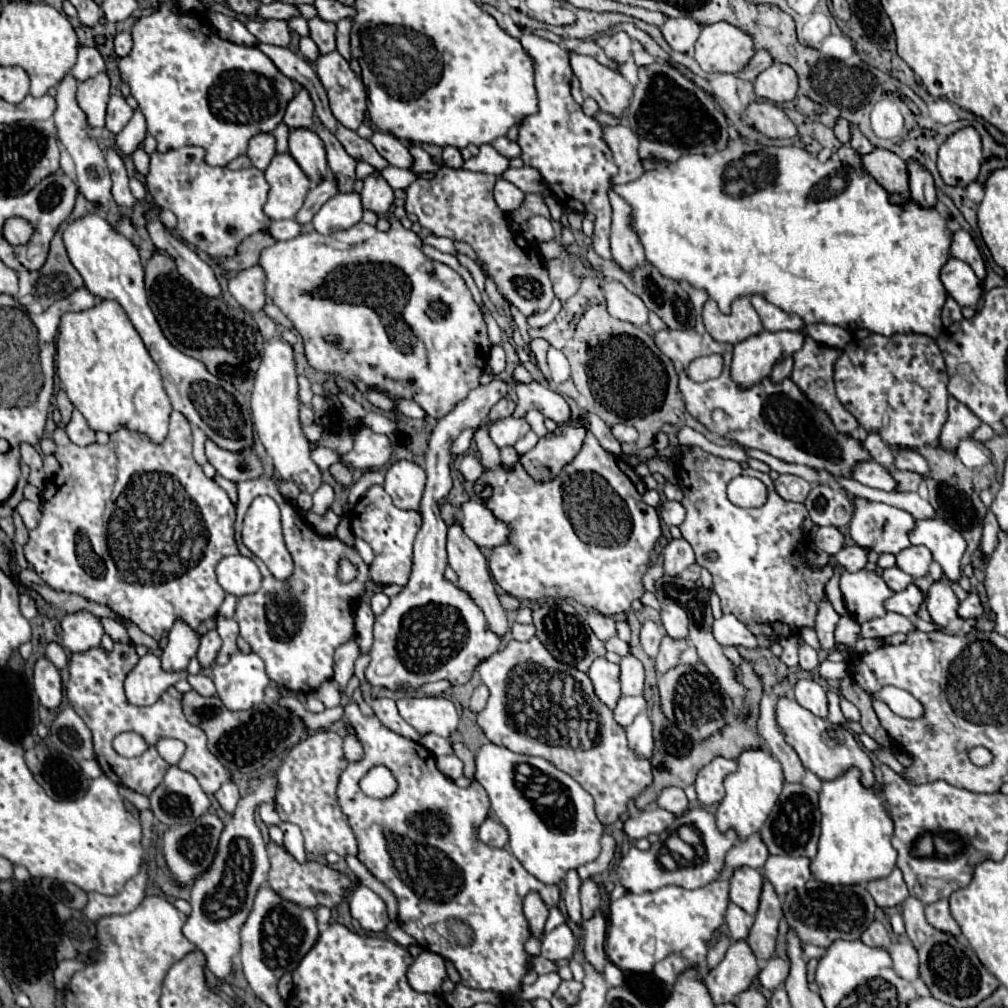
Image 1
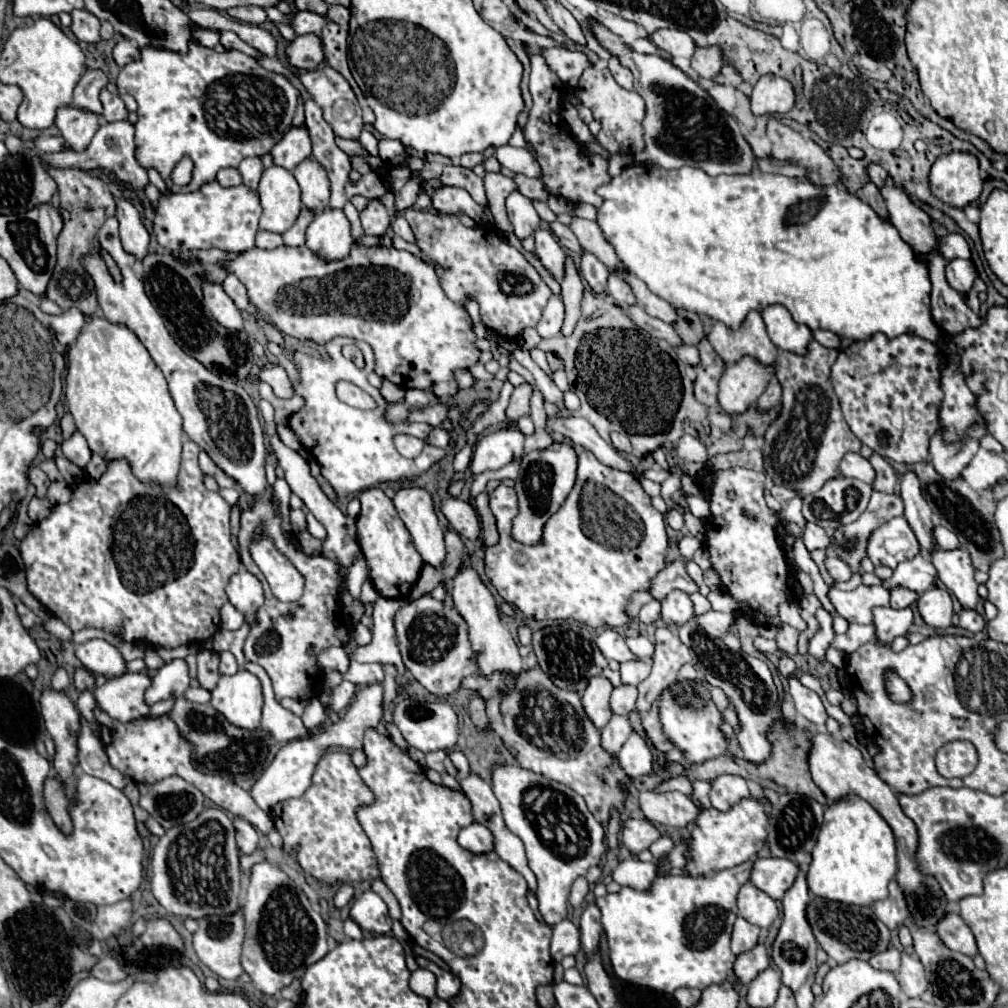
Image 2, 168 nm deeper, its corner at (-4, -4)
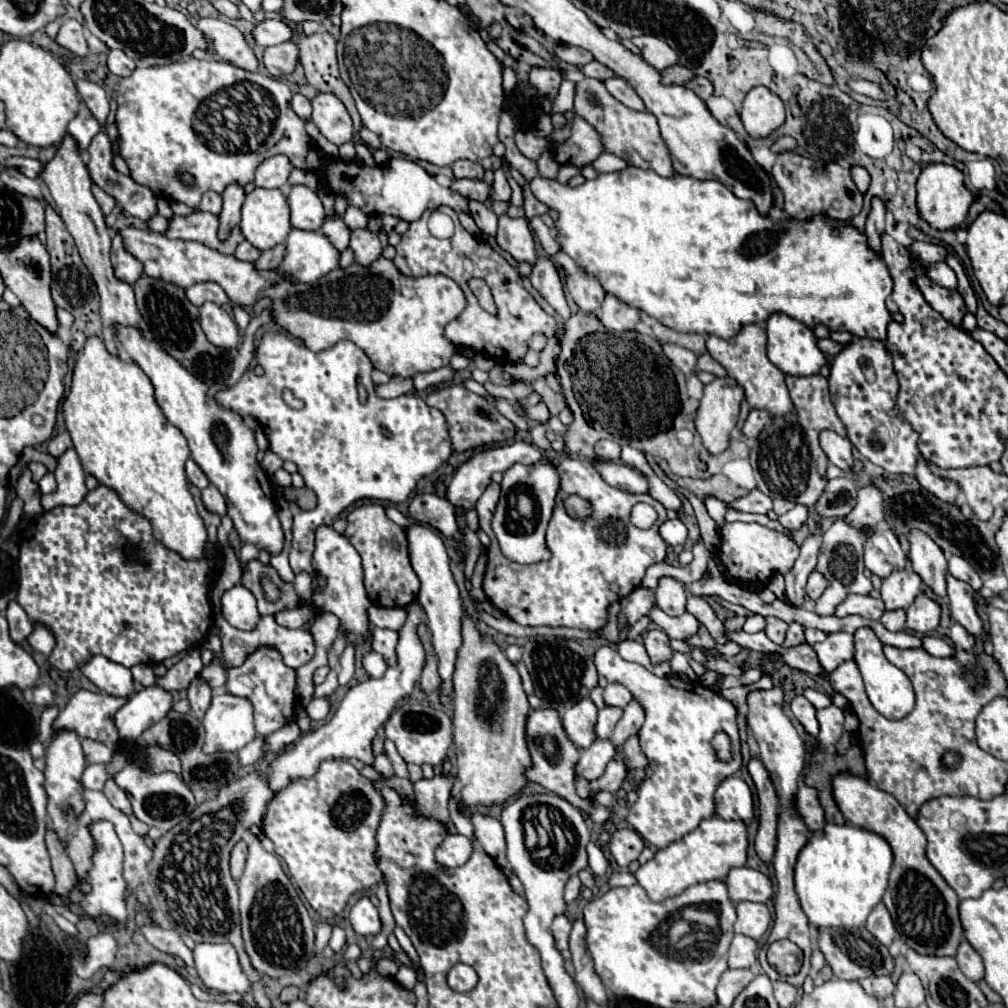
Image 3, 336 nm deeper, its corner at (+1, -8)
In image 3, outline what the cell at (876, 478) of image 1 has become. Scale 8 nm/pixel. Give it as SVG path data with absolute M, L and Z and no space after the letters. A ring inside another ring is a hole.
M825 430L825 432L821 432L819 442L831 464L839 466L841 470L849 470L853 466L853 454L851 454L853 446L847 438L841 438L839 434Z

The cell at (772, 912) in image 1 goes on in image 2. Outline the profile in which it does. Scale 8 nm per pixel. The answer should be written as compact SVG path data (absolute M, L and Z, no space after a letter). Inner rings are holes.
M758 944L754 950L740 954L734 962L734 984L750 984L762 970L770 966L768 952L764 944Z

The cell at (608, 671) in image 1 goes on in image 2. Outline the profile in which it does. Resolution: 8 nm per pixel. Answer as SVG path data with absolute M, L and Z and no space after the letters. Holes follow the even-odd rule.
M594 676L594 678L590 678L590 684L582 694L584 712L598 730L604 728L608 724L608 720L612 718L610 704L608 704L610 690L612 690L612 684L604 676Z

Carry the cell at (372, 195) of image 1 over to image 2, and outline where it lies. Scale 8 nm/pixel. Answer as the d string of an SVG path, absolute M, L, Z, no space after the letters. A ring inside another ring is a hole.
M374 198L370 200L368 208L360 212L360 222L366 236L384 236L390 224L390 212Z

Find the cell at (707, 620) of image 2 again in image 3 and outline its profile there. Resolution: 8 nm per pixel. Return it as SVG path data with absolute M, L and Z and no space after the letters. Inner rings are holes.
M653 608L649 612L649 618L659 628L663 628L669 638L677 638L677 640L687 640L687 638L695 636L699 626L701 626L701 622L697 618L693 618L693 614L689 614L689 612L673 618L673 616L667 616L665 612L661 612L659 608Z

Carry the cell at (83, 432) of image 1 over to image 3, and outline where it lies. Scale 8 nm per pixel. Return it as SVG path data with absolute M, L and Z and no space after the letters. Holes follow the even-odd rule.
M73 448L65 450L59 456L59 466L55 470L55 478L57 478L57 492L53 492L41 500L41 506L45 512L57 508L57 506L77 506L83 502L83 498L87 494L85 470Z

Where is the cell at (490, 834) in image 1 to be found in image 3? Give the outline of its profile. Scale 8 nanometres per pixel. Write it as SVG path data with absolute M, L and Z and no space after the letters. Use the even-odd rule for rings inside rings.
M449 834L437 848L435 858L441 866L455 868L455 866L463 866L471 858L471 854L473 854L471 838L463 834Z

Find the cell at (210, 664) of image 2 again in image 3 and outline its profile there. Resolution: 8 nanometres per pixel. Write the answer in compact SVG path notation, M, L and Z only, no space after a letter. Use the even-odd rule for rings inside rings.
M197 676L191 686L187 688L187 698L191 702L191 708L195 712L197 718L203 718L203 714L207 712L209 704L211 704L211 688L205 686L205 682L201 682L201 676Z

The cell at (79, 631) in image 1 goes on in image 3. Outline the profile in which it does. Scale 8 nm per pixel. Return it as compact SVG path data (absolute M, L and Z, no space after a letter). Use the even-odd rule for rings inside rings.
M93 656L89 662L81 664L79 668L99 690L107 694L129 696L133 692L131 670L105 656Z

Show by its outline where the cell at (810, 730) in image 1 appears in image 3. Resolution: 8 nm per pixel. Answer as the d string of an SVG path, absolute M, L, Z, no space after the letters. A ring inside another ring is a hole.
M857 774L833 776L833 798L851 824L881 834L893 850L893 868L889 874L889 886L883 902L891 912L899 938L919 954L929 956L955 956L959 942L963 940L963 928L959 922L959 898L941 878L941 874L925 858L925 834L903 806L883 790L877 790L867 778Z

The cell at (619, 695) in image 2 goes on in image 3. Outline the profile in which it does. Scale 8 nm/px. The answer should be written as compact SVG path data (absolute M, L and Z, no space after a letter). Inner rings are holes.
M605 706L599 710L599 720L597 720L597 736L599 738L609 738L615 724L621 720L623 716L623 710L617 710L617 706Z

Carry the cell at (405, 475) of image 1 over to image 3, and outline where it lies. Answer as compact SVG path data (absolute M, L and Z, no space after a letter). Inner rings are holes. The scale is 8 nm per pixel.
M409 524L405 528L407 540L409 540L409 556L411 556L411 566L417 572L421 580L421 590L417 600L421 602L425 614L427 614L427 626L433 636L433 648L439 656L439 674L441 674L441 692L451 692L451 676L455 668L455 658L457 658L457 648L461 646L461 616L463 616L463 606L461 606L461 596L457 590L457 584L453 580L453 574L449 570L449 556L445 550L443 540L423 524Z

